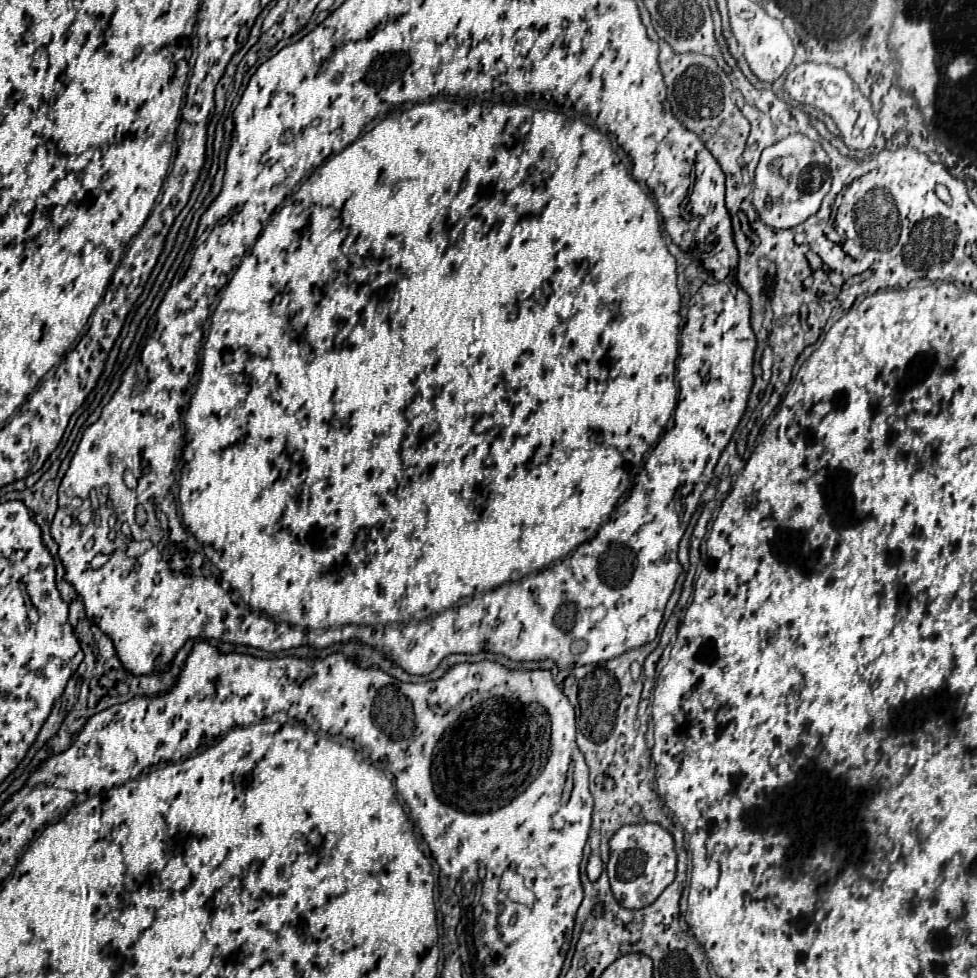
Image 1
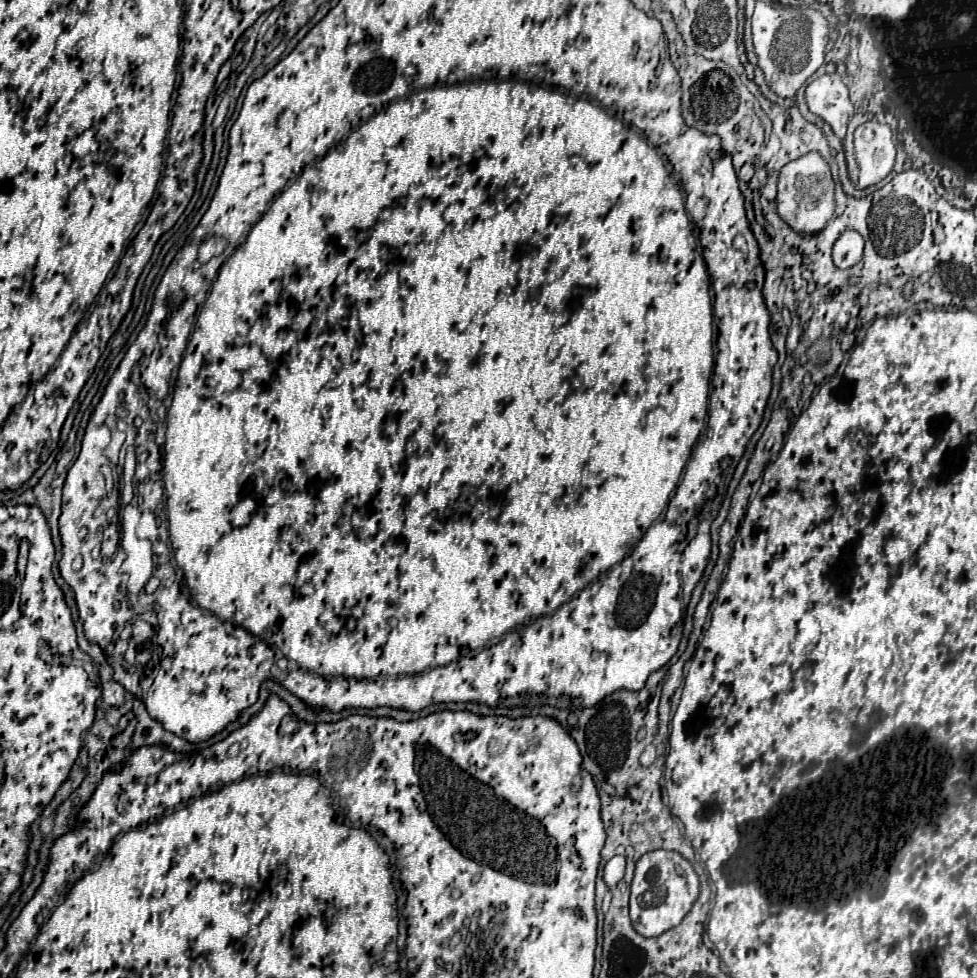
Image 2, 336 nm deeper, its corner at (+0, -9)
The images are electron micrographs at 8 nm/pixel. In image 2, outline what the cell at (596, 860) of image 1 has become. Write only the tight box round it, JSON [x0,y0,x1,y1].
[603,856,625,888]

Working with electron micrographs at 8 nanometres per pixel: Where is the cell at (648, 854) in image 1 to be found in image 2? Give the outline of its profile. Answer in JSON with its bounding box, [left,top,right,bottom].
[631,850,699,938]

